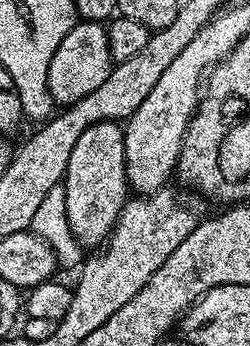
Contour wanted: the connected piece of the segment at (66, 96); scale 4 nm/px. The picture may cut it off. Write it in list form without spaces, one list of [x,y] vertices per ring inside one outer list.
[[[78,21],[76,26],[63,36],[59,48],[55,48],[55,56],[51,58],[51,68],[47,70],[47,88],[54,103],[64,108],[83,100],[83,96],[91,96],[103,80],[113,71],[114,60],[109,47],[108,29],[100,22]]]

